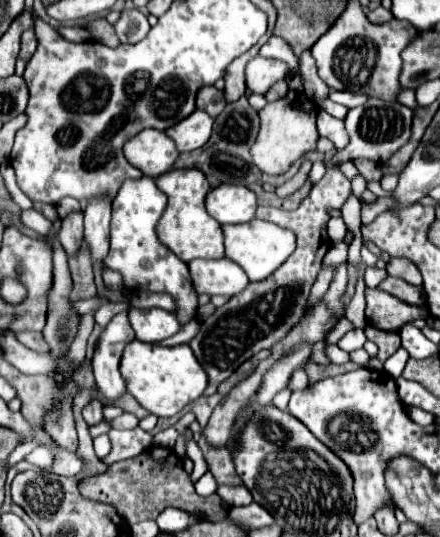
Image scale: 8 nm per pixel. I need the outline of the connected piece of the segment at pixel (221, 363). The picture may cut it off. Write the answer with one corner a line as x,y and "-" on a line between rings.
333,170
327,172
323,180
311,188
297,210
287,212
279,208
257,208
255,218
273,222
281,228
289,228
297,238
297,248
289,260
285,260
285,264
273,272
273,276
261,282
249,282
243,292
233,296
225,306
217,308
213,316
203,320
201,330
193,338
193,354
209,376
209,384
203,396
215,394
217,386
229,378
245,360
265,348
271,348
289,332
289,328
301,320
301,316
305,316
309,290
317,278
317,272
321,270
321,260
331,246
331,240
327,236
327,208
341,208
349,196
351,182
343,176
341,170

